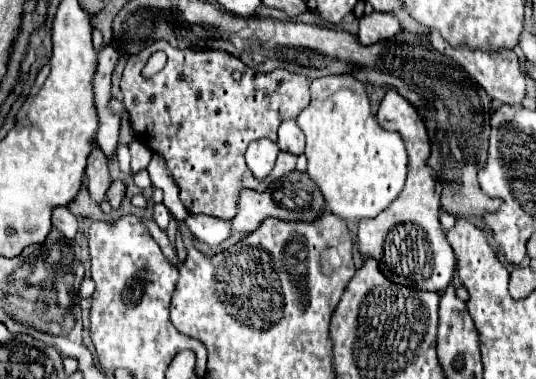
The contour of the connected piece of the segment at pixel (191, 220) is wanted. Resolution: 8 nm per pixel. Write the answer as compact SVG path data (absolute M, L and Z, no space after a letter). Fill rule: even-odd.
M187 216L185 218L187 228L193 232L193 236L209 246L219 246L231 232L229 222L215 220L211 216Z

